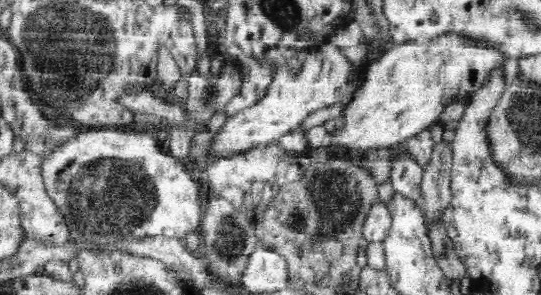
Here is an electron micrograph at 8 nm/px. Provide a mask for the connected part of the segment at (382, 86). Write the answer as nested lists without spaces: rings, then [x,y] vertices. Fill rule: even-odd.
[[[444,34],[441,37],[434,38],[434,40],[408,41],[406,44],[400,45],[395,43],[388,44],[386,47],[382,48],[382,52],[376,60],[369,60],[363,66],[363,70],[366,73],[366,76],[364,76],[364,82],[362,82],[362,86],[358,86],[354,89],[354,92],[351,94],[351,101],[347,102],[346,106],[344,106],[344,110],[342,110],[342,118],[340,119],[340,127],[336,127],[334,132],[327,134],[329,136],[327,139],[327,145],[331,146],[330,149],[332,149],[332,154],[334,154],[333,148],[344,150],[341,156],[348,160],[350,154],[352,154],[352,150],[359,150],[361,154],[364,154],[364,152],[372,152],[372,150],[395,149],[404,144],[407,138],[410,138],[411,136],[422,132],[422,130],[430,128],[435,123],[438,123],[439,114],[450,101],[458,100],[465,104],[467,94],[486,82],[490,70],[504,66],[504,60],[506,60],[506,58],[503,58],[499,52],[486,48],[481,42],[471,41],[467,38],[459,37],[457,34]]]

